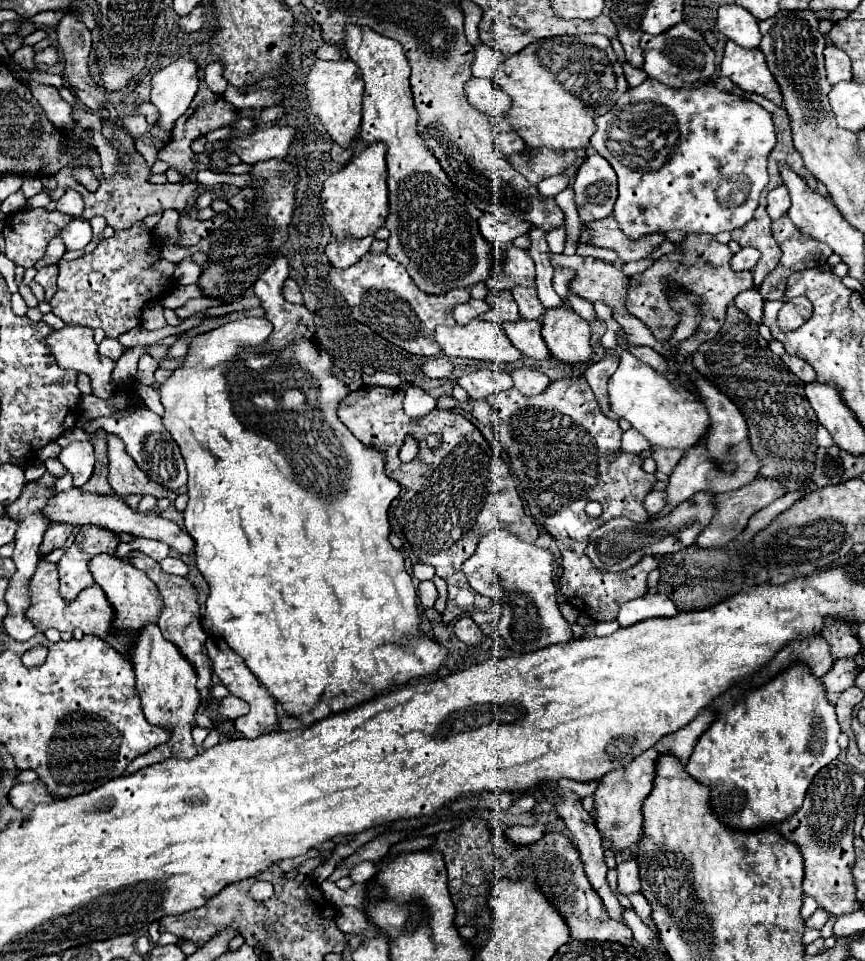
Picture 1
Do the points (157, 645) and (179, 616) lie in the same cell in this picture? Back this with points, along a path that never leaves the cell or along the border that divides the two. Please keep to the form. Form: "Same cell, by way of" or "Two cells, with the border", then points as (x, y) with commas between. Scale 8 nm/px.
Two cells, with the border (158, 625), (163, 636), (177, 646), (179, 652), (195, 669), (195, 674), (198, 676), (196, 687), (199, 691), (200, 703), (202, 705)

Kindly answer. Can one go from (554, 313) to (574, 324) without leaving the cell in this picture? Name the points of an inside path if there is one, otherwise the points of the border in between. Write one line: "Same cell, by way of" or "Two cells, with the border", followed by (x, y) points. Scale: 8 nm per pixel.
Same cell, by way of (564, 317)

